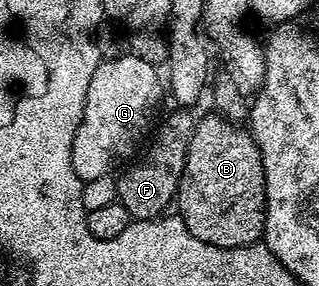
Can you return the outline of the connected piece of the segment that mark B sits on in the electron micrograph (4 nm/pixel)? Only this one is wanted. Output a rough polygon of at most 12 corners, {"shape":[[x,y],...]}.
{"shape":[[195,120],[174,200],[198,241],[264,234],[251,130]]}

